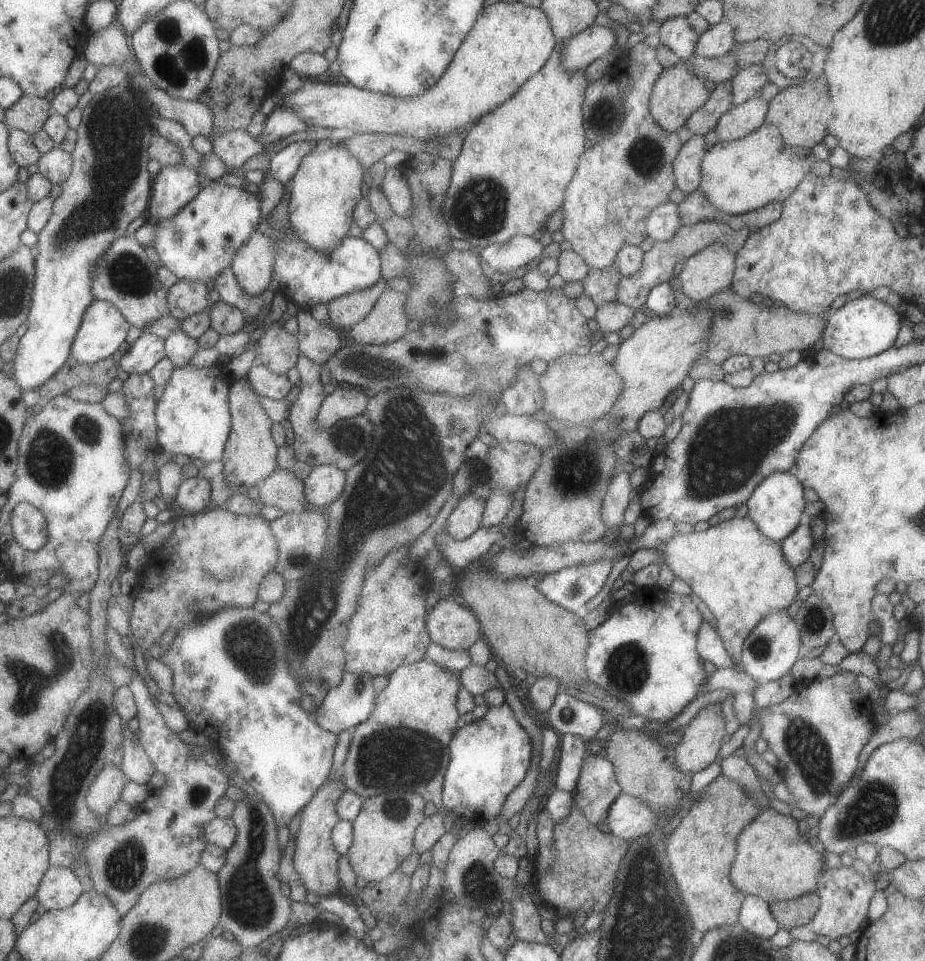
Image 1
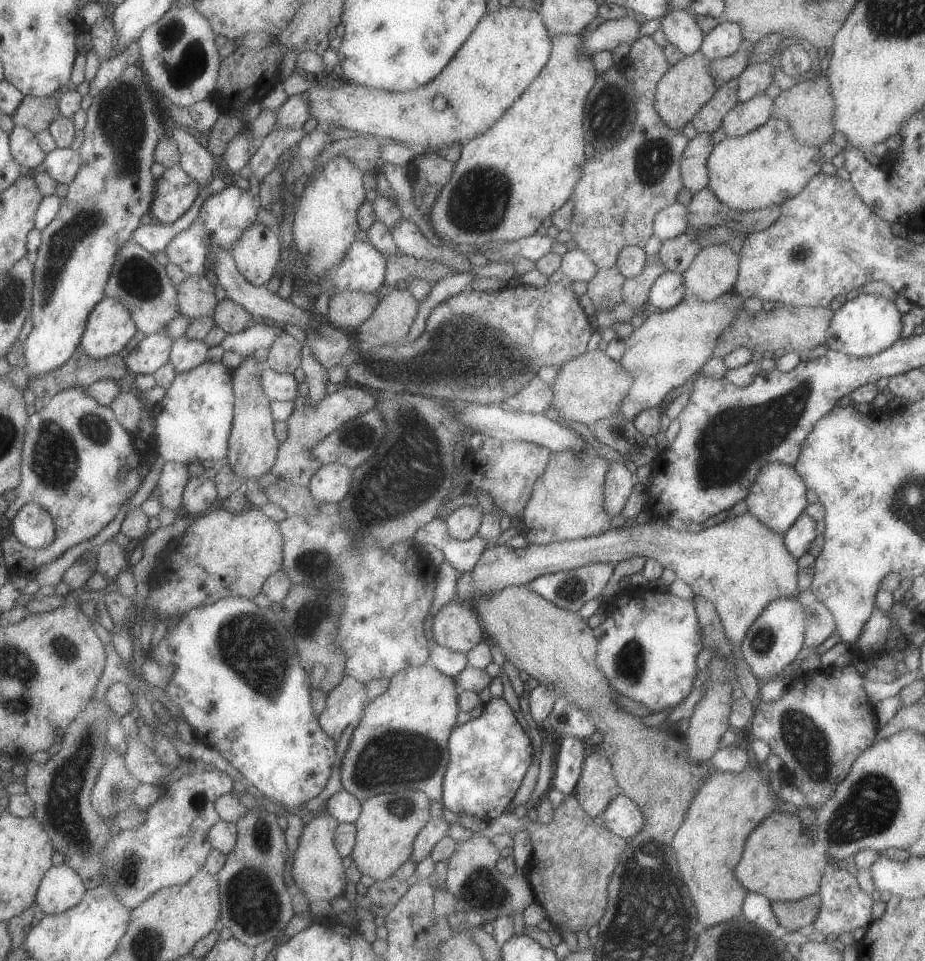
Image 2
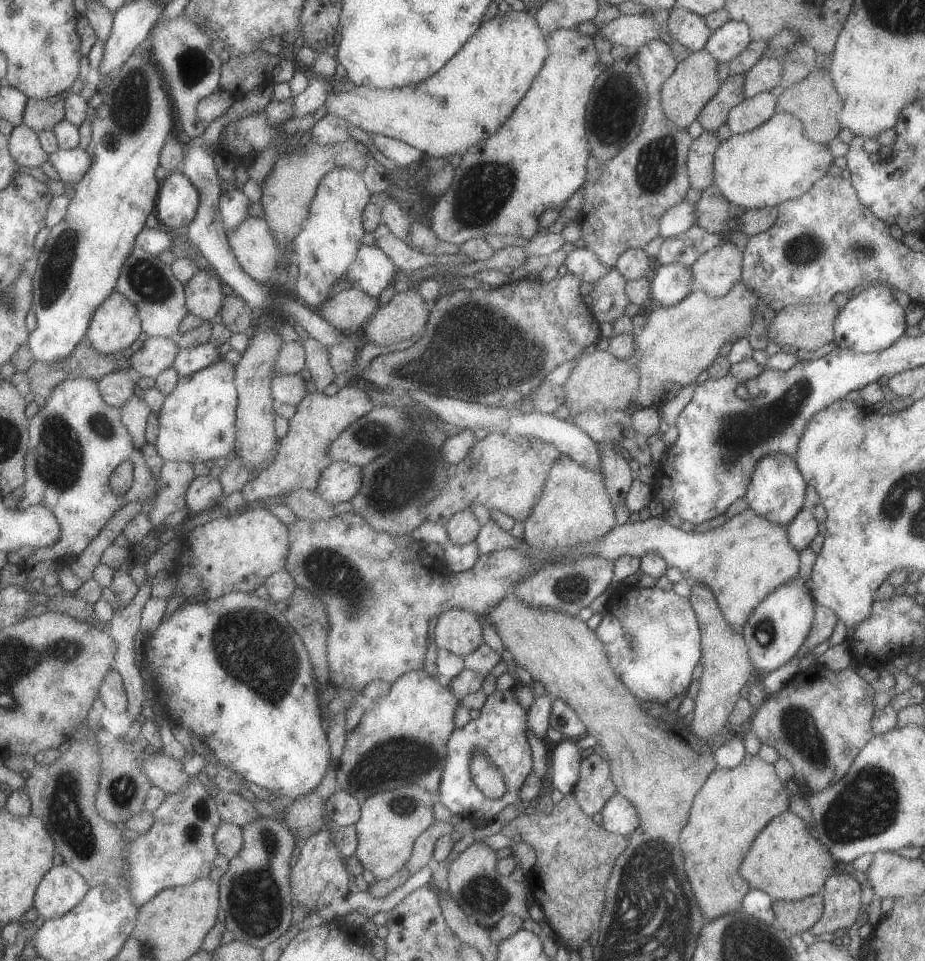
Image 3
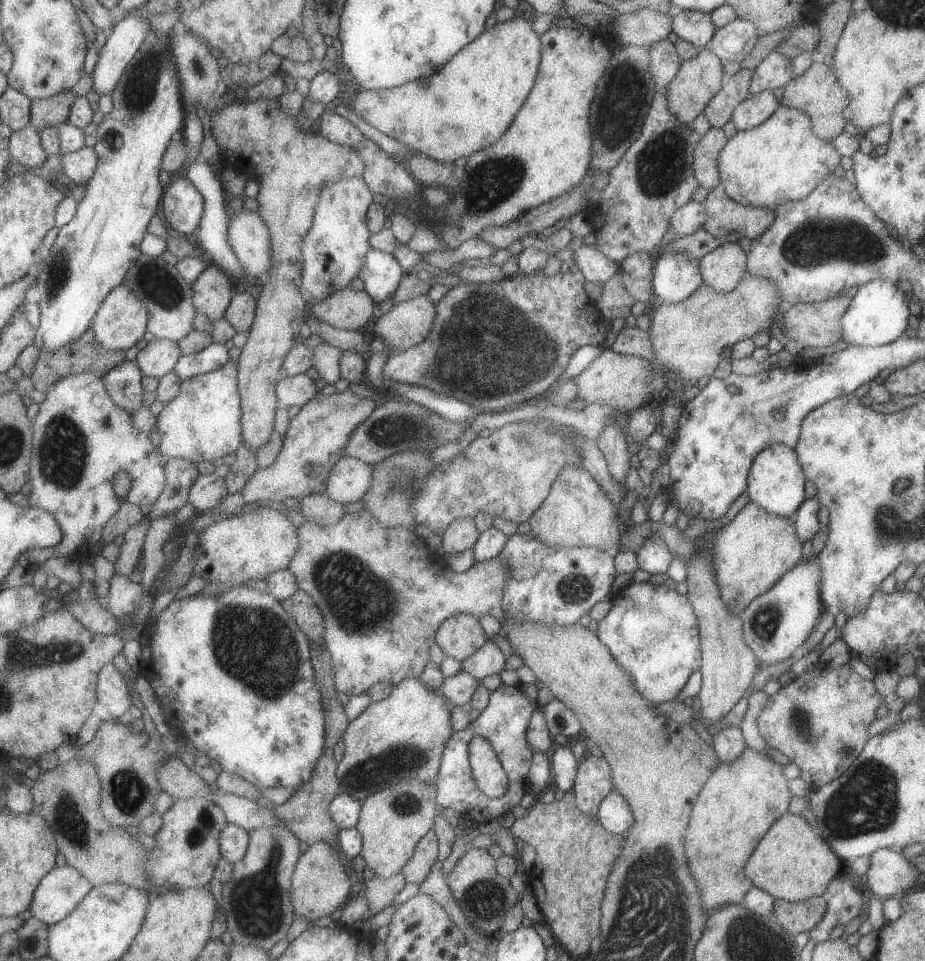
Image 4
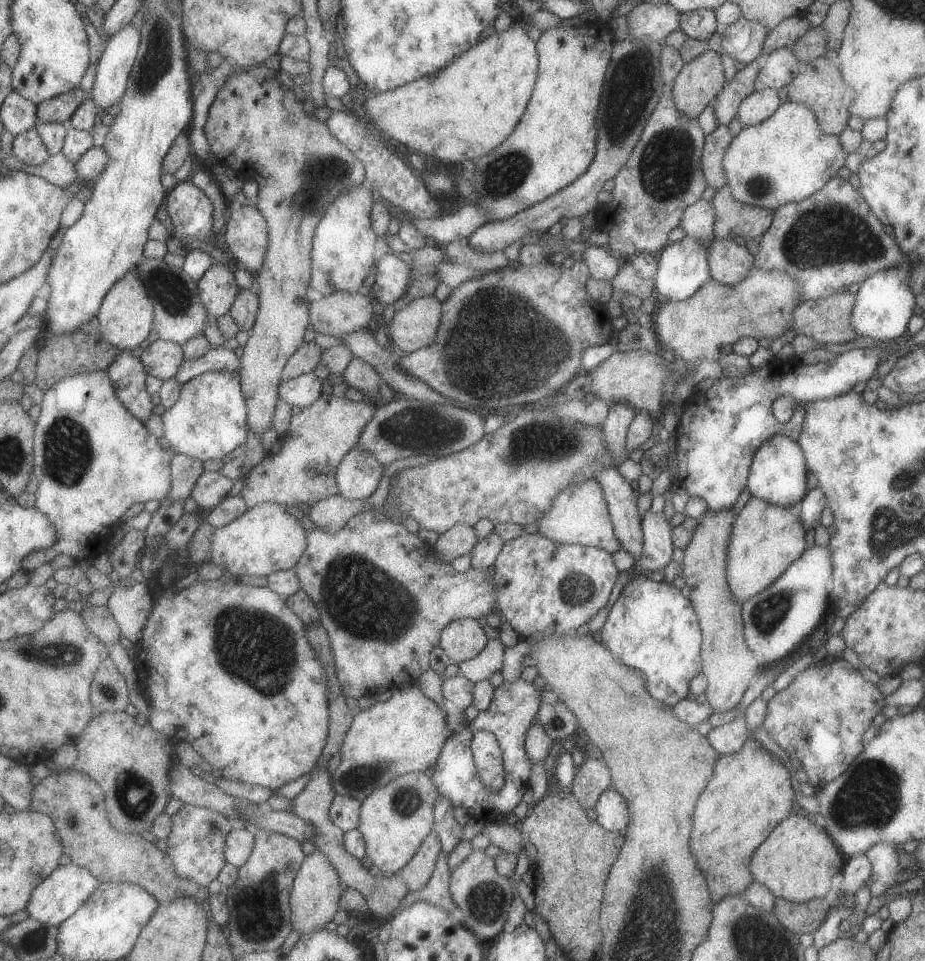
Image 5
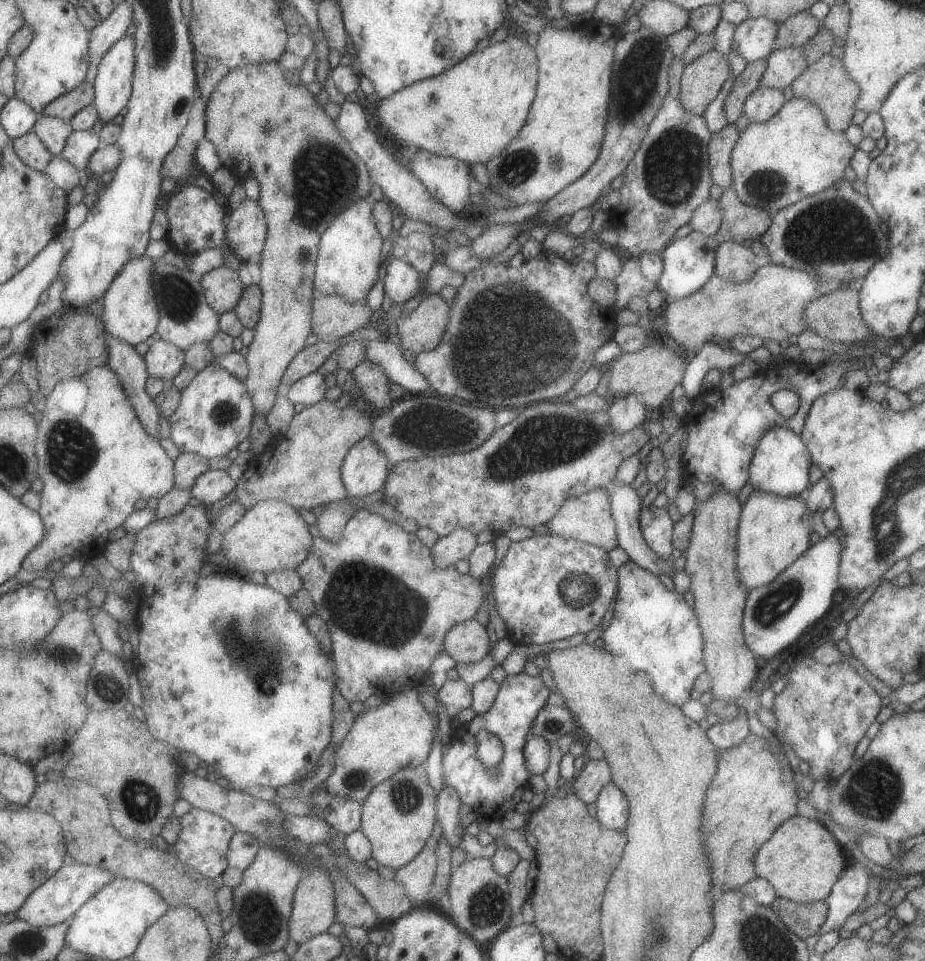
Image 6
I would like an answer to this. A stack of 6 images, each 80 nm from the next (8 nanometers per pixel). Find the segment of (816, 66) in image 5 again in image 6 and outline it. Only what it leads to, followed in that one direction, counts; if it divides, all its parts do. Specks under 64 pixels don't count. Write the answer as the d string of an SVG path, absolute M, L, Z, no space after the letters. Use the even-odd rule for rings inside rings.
M824 55L817 62L809 64L803 73L793 80L791 91L795 98L805 99L817 110L821 110L825 124L831 132L844 132L850 126L854 114L853 106L859 97L859 88L847 77L839 59Z

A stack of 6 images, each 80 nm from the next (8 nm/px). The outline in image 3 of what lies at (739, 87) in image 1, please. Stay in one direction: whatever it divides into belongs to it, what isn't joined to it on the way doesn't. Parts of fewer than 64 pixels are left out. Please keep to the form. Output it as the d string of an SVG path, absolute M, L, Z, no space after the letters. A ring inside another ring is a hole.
M761 57L744 74L744 96L752 97L757 93L769 91L774 86L782 85L782 58Z

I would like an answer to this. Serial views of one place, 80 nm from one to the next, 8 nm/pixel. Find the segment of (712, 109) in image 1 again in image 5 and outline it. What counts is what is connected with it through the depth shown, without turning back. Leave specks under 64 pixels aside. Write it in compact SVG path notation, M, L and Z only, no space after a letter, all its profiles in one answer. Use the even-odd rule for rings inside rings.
M752 61L742 70L737 70L729 83L724 84L721 92L711 100L709 106L713 108L718 125L727 125L736 118L739 104L754 92L753 84L759 73L758 66L757 61Z

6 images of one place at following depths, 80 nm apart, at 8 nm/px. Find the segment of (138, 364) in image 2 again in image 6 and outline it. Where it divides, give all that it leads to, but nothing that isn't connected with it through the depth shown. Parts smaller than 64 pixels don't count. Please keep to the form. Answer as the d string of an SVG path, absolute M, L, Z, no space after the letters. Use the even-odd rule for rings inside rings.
M160 339L149 347L144 356L149 375L173 383L186 366L186 351L167 340Z

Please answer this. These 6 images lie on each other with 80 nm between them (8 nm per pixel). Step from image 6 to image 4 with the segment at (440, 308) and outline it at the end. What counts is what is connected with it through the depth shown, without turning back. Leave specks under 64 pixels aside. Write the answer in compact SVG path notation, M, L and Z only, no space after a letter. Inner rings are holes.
M427 294L418 295L395 304L383 316L377 315L375 332L388 348L407 351L429 339L436 317L435 302Z

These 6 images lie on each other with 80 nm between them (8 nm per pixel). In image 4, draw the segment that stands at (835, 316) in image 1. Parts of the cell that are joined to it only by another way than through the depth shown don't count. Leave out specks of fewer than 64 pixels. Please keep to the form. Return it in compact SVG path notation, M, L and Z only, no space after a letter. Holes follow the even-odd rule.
M882 279L866 281L859 286L857 293L850 301L845 315L840 319L842 340L857 347L873 347L891 343L904 335L908 327L908 304L903 292L897 290L895 284Z

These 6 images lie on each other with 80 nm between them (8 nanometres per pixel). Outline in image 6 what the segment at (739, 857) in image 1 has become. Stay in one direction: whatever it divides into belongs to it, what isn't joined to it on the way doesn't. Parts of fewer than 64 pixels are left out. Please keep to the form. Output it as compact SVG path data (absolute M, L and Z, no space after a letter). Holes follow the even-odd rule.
M800 815L785 820L757 850L753 870L756 877L767 880L776 897L806 904L824 901L831 888L838 885L837 876L844 870L846 851L823 825L822 819Z

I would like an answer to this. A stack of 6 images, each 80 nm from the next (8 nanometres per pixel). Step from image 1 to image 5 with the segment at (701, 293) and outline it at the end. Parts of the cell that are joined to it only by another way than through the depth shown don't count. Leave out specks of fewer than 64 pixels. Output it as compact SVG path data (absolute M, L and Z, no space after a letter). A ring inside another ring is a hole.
M716 236L707 250L707 268L709 278L734 286L745 279L753 268L753 257L736 239Z

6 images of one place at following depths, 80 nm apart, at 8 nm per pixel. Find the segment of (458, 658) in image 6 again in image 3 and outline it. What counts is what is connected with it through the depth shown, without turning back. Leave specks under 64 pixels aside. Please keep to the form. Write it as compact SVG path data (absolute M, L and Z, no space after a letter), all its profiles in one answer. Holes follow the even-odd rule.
M457 607L444 612L434 628L434 640L439 649L466 657L484 643L479 615Z

